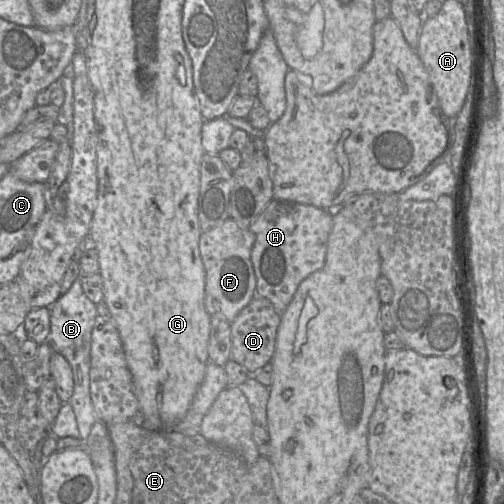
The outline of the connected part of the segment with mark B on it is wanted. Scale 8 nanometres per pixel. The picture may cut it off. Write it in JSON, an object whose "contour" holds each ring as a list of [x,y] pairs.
{"contour":[[[77,278],[66,293],[61,294],[51,307],[45,308],[50,310],[49,342],[72,368],[74,391],[68,403],[76,416],[80,438],[86,440],[98,421],[90,395],[91,342],[97,306],[84,294],[80,278]]]}

